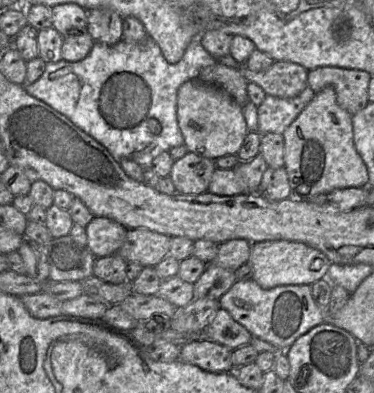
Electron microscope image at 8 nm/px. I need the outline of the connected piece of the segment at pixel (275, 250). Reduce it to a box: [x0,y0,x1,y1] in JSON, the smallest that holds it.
[248,240,332,289]

